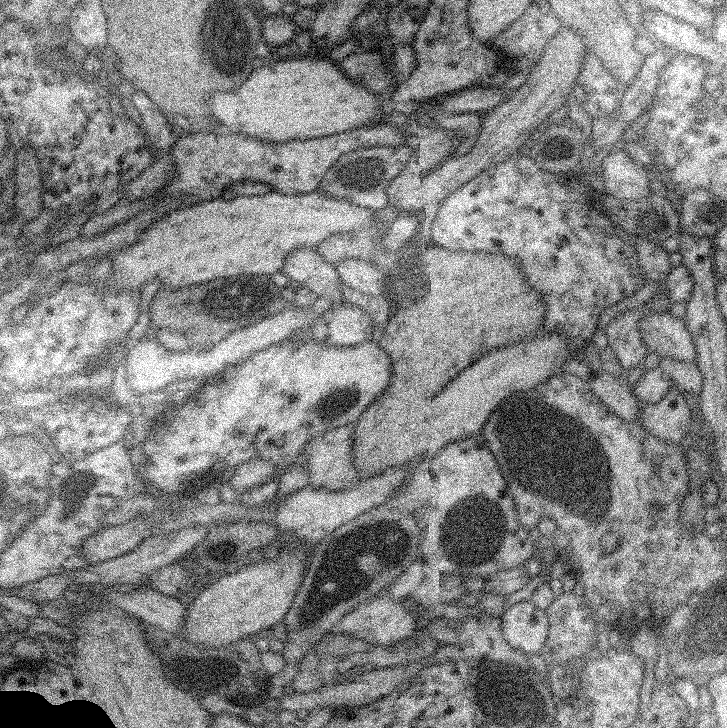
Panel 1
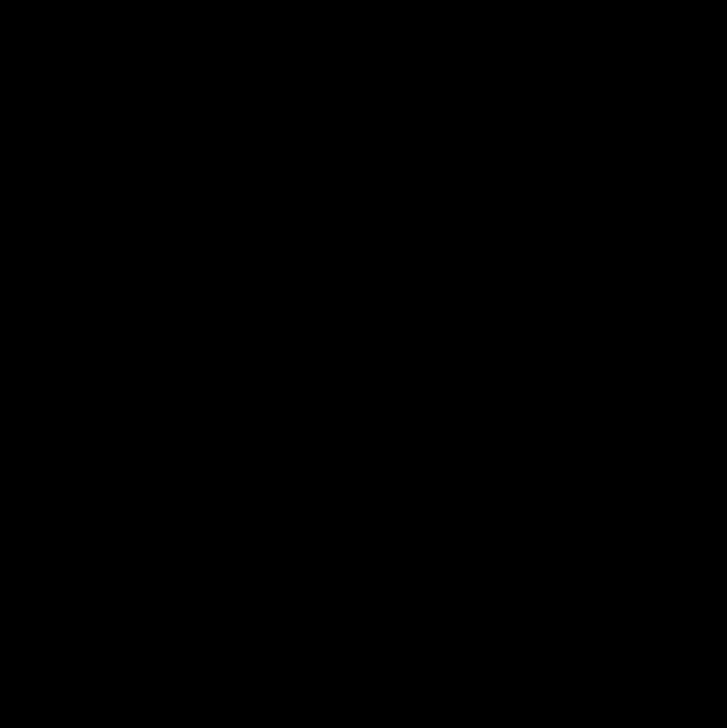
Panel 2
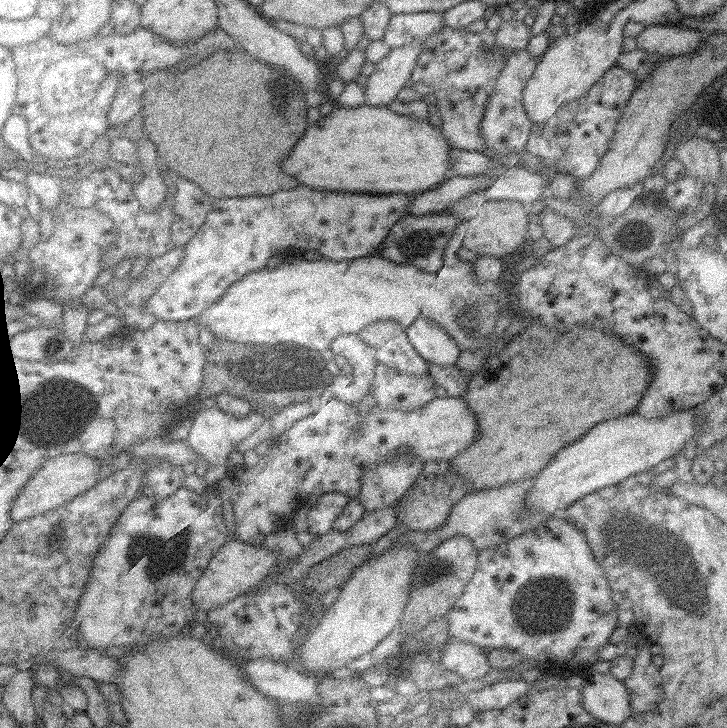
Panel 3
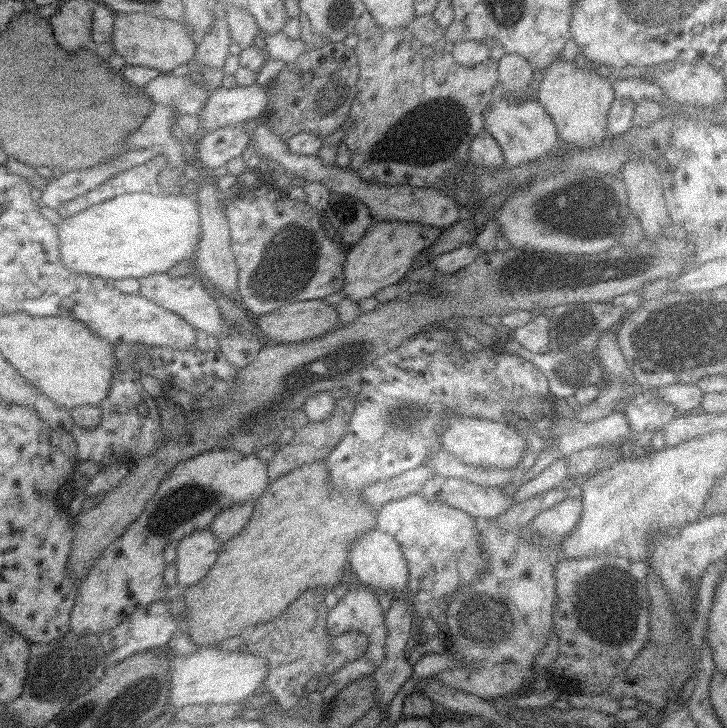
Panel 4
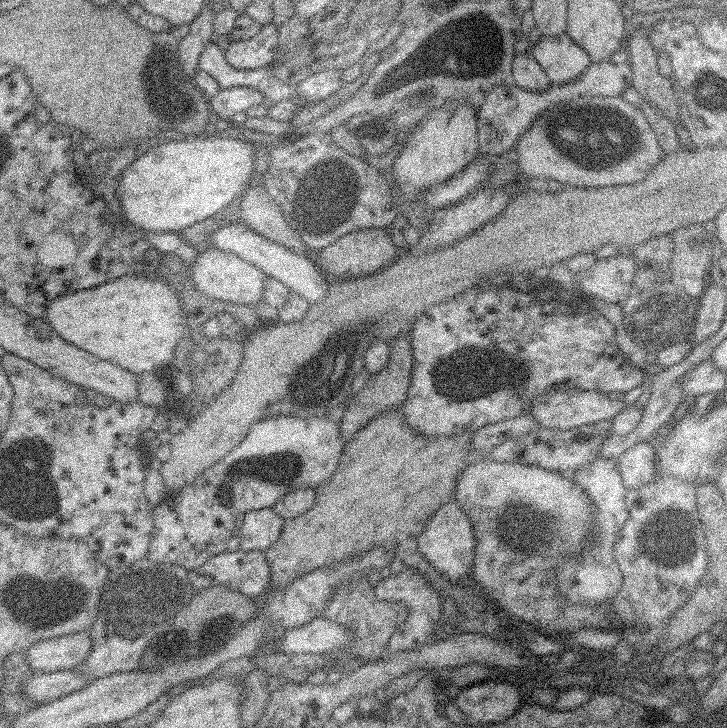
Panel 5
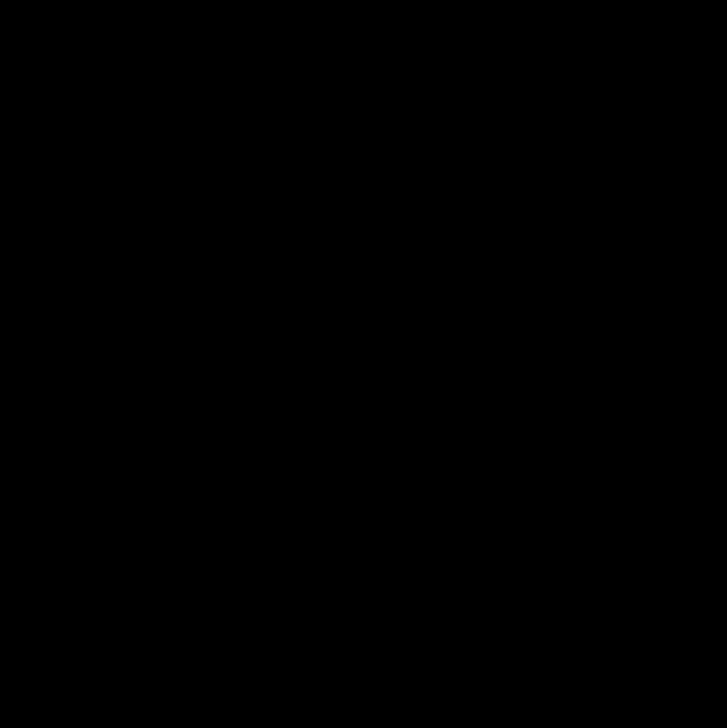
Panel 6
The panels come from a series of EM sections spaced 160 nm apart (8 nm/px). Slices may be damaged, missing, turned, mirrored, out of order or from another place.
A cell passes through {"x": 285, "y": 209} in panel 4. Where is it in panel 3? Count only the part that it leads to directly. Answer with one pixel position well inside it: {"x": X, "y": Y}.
{"x": 418, "y": 240}

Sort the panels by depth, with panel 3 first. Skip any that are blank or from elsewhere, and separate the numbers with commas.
3, 1, 5, 4

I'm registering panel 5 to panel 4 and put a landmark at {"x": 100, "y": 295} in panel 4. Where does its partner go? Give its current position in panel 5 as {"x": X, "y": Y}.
{"x": 136, "y": 259}

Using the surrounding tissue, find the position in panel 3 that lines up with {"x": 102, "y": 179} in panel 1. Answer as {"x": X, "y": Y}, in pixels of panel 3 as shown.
{"x": 141, "y": 252}

